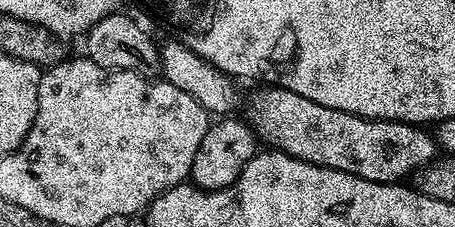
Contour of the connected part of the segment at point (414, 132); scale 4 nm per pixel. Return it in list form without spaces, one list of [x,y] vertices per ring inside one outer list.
[[[261,85],[258,88],[250,99],[248,96],[247,106],[244,108],[246,111],[243,111],[244,118],[262,144],[287,153],[292,159],[316,167],[330,167],[376,183],[401,183],[438,158],[437,140],[430,132],[429,135],[425,132],[428,130],[424,126],[416,123],[397,123],[393,119],[364,119],[362,115],[352,115],[346,111],[331,109],[327,105],[319,105],[307,97],[299,97],[299,93],[291,93],[285,87]]]

